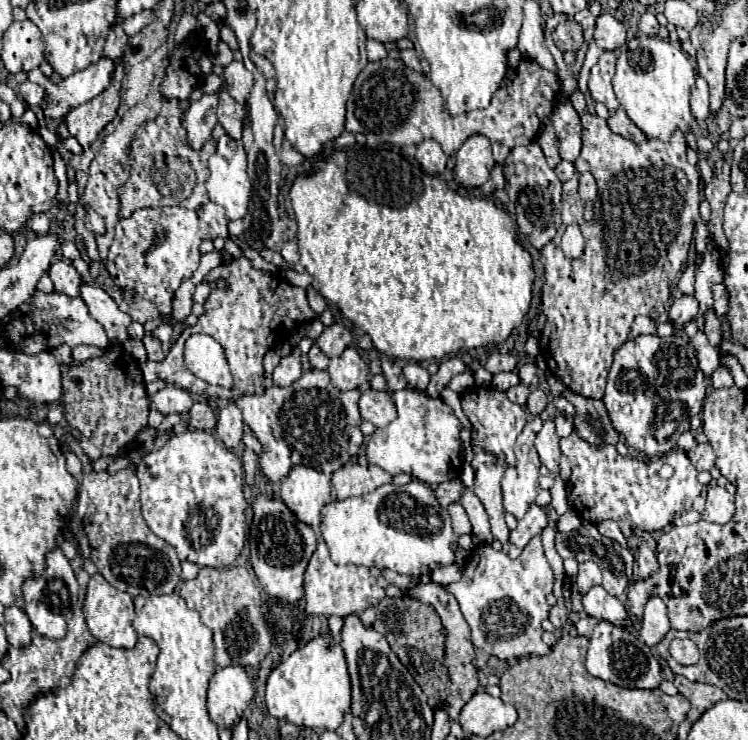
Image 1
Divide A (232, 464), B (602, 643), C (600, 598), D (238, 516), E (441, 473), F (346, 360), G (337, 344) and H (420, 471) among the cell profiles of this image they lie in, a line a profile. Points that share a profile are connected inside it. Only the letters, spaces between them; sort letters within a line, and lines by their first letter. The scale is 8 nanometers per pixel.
A D
B
C
E H
F
G

